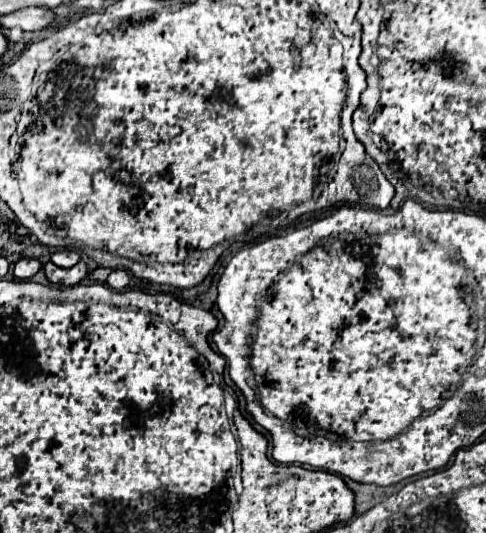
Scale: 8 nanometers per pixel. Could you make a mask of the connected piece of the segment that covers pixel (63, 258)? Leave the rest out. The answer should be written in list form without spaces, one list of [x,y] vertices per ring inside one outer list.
[[[71,249],[57,251],[57,253],[53,253],[53,255],[51,255],[51,263],[55,263],[57,267],[63,267],[63,269],[73,267],[77,261],[79,261],[79,255],[77,255],[75,251],[71,251]]]

